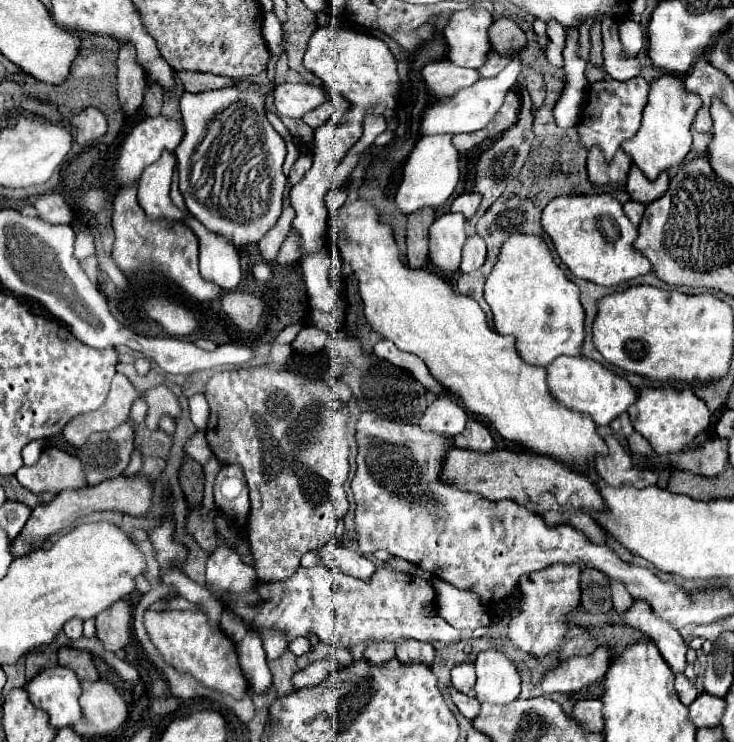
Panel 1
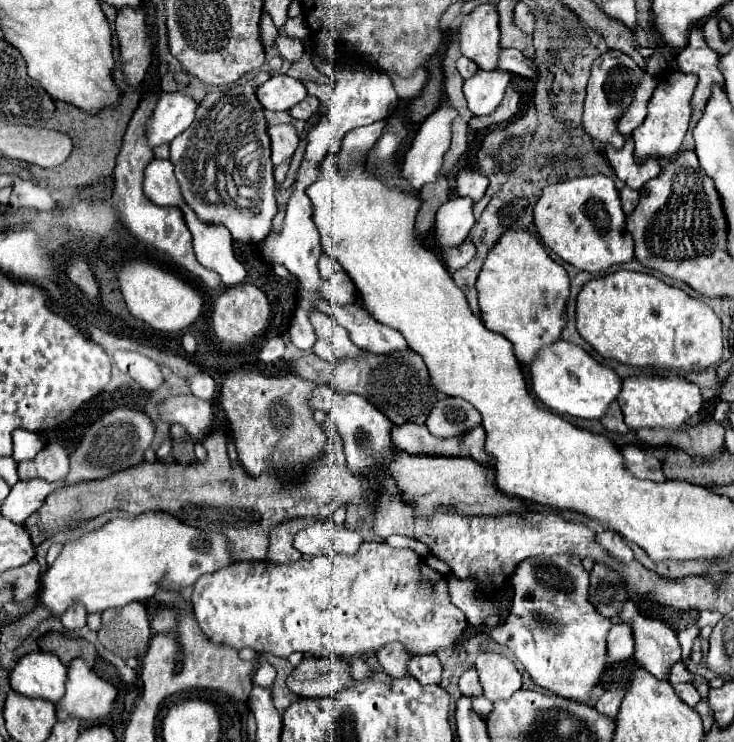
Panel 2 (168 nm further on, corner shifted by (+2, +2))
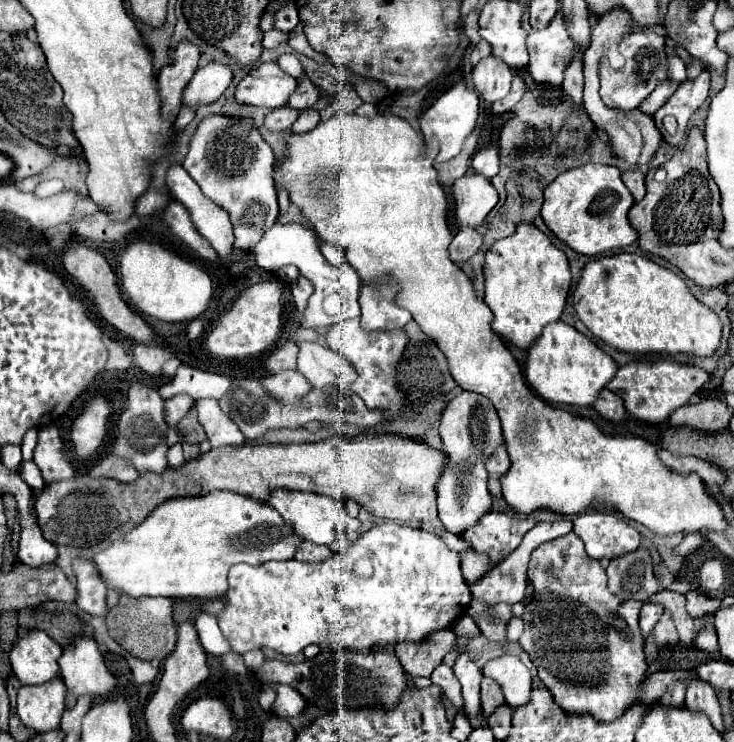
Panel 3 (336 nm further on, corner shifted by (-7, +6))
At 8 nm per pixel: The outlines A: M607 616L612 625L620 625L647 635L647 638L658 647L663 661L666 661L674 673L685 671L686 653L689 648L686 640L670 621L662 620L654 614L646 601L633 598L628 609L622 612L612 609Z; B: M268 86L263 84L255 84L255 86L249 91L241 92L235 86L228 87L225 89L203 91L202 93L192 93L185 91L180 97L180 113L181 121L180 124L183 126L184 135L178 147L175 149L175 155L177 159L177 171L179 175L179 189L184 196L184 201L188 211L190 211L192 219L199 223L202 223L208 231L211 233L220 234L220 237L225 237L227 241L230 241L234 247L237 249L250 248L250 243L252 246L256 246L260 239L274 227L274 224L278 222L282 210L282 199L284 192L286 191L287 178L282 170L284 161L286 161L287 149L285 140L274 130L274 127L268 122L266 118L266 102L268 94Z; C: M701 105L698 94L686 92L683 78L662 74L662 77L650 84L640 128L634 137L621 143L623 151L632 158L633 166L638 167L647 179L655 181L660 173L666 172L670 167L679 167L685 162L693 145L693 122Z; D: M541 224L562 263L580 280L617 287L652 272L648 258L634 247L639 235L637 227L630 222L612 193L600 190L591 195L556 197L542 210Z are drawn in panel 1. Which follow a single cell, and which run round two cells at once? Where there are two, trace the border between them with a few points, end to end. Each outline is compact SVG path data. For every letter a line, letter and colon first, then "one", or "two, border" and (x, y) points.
A: one
B: one
C: one
D: one

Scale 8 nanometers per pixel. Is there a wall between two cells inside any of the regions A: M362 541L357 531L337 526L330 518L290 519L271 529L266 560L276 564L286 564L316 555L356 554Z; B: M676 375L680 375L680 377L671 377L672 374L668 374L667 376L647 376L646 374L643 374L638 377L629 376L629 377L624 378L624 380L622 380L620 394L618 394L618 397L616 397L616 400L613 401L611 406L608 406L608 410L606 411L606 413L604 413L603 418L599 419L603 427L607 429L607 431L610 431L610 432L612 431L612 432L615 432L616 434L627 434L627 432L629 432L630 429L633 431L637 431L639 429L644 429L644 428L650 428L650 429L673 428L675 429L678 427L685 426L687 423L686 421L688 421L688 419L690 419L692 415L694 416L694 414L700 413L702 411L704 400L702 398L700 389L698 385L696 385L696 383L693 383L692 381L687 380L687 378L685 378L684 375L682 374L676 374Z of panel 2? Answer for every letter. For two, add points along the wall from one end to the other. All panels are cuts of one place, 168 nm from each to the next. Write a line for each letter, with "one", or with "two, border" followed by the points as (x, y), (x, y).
A: two, border (313, 521), (300, 528), (293, 535), (292, 544), (304, 556)
B: two, border (616, 400), (623, 415), (623, 421), (630, 428)

